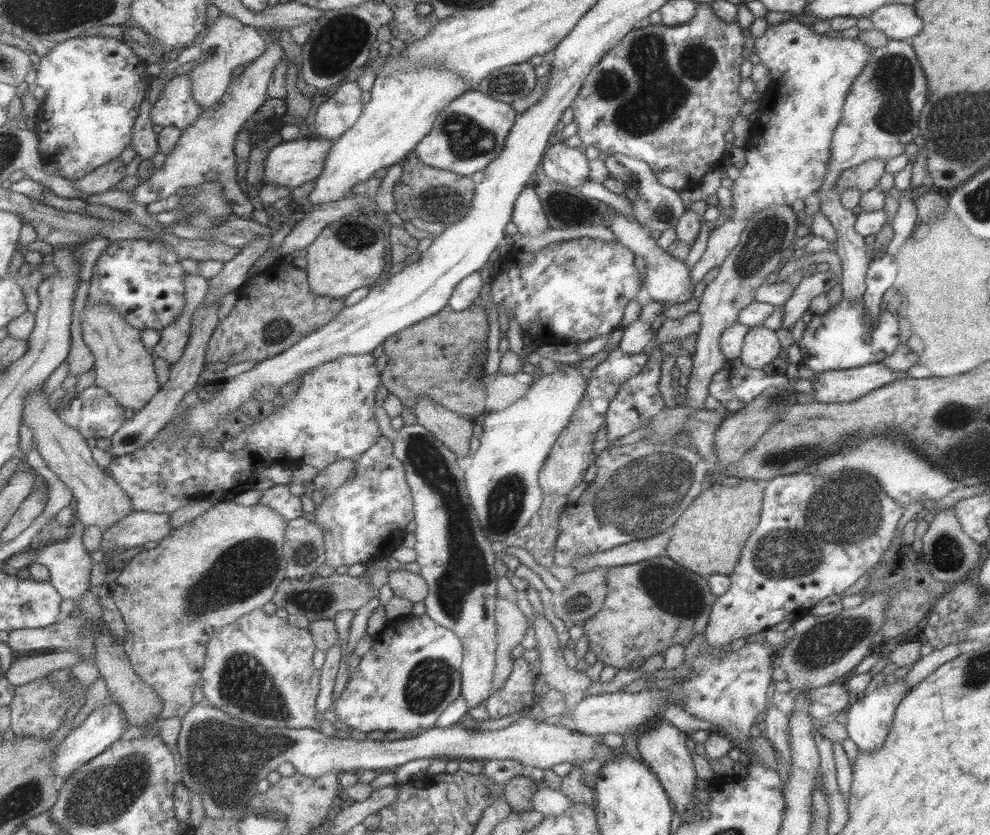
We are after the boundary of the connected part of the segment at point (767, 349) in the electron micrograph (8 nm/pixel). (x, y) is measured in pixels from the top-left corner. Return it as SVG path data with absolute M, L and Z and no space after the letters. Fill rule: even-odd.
M757 325L746 332L739 359L746 367L761 369L771 364L779 348L775 330Z

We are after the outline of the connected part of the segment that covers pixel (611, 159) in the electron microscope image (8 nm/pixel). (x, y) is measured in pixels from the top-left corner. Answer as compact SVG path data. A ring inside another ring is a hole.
M611 154L604 161L608 176L621 180L625 184L625 193L623 195L629 200L632 215L644 228L650 231L659 230L662 232L676 225L680 214L686 210L680 194L668 187L661 186L645 162L637 158L631 158L623 154Z

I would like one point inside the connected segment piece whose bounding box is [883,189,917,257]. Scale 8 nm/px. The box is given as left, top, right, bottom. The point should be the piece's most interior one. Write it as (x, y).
(903, 224)

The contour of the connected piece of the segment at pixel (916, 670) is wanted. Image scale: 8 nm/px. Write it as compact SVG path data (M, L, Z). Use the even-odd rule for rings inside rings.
M961 643L949 644L944 648L934 649L931 653L927 654L927 656L921 656L917 662L911 666L911 670L909 670L905 676L906 686L910 688L919 685L923 678L931 675L941 664L949 662L949 660L953 660L953 658L959 656L960 644Z

